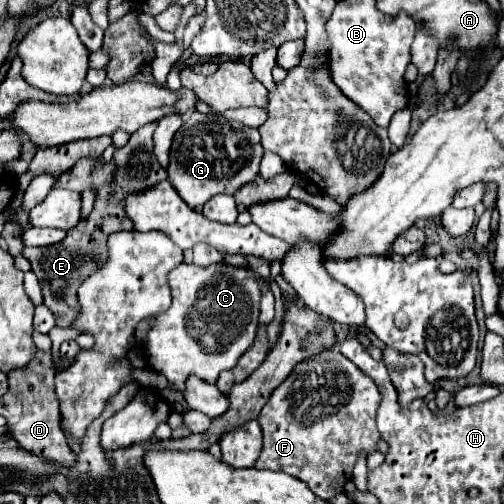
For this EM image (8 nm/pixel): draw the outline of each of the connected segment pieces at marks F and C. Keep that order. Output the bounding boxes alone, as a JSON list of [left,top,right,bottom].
[[254,348,382,498],[148,262,272,392]]

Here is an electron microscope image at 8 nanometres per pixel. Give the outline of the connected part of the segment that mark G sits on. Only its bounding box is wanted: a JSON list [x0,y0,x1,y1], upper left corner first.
[168,112,262,208]

